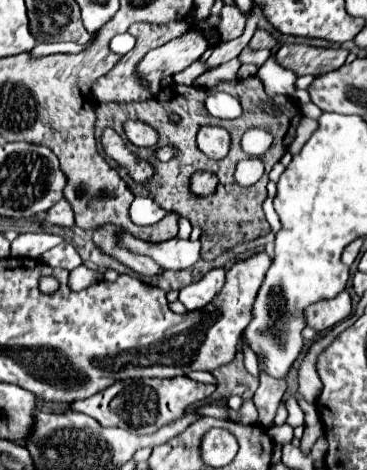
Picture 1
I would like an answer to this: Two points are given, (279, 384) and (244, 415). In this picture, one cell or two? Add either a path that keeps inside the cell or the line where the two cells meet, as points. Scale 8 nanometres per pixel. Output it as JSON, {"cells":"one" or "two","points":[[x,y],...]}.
{"cells":"two","points":[[252,400],[258,413],[258,419],[256,423]]}

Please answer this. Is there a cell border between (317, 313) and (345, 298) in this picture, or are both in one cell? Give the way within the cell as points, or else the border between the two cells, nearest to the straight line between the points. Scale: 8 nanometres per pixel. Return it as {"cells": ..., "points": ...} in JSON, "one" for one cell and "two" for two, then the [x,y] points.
{"cells":"one","points":[[334,313]]}

